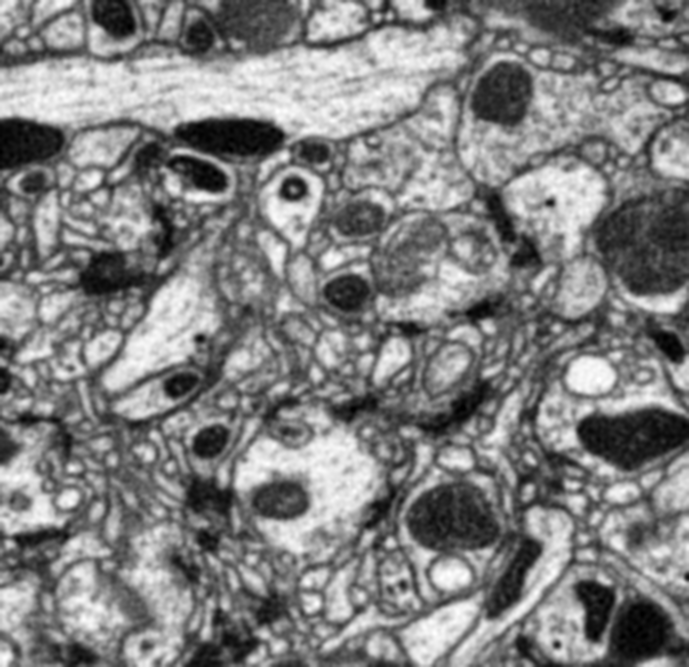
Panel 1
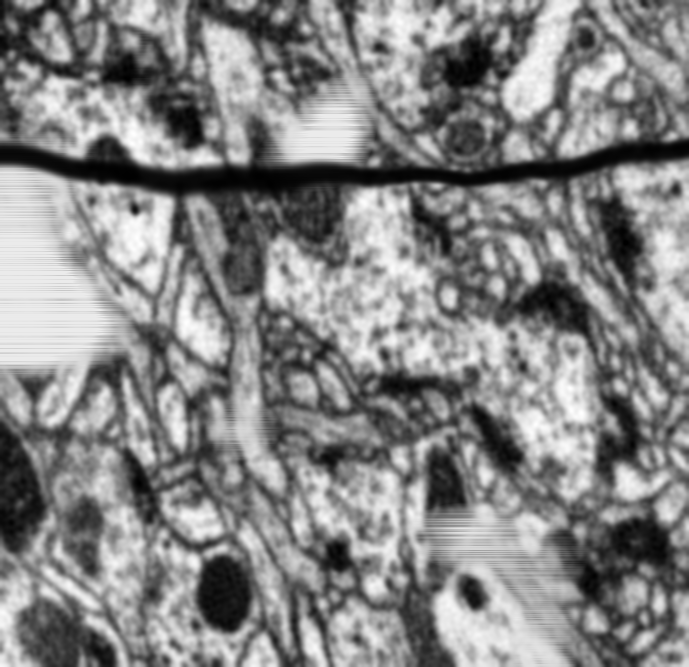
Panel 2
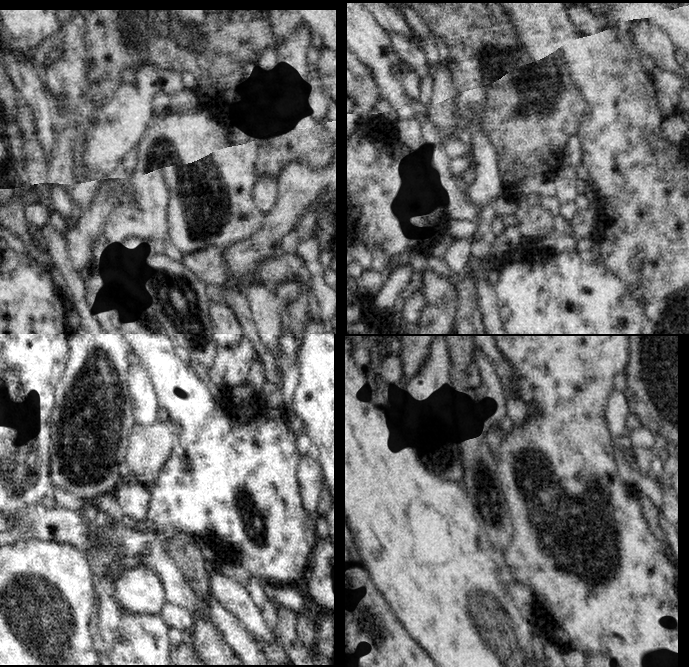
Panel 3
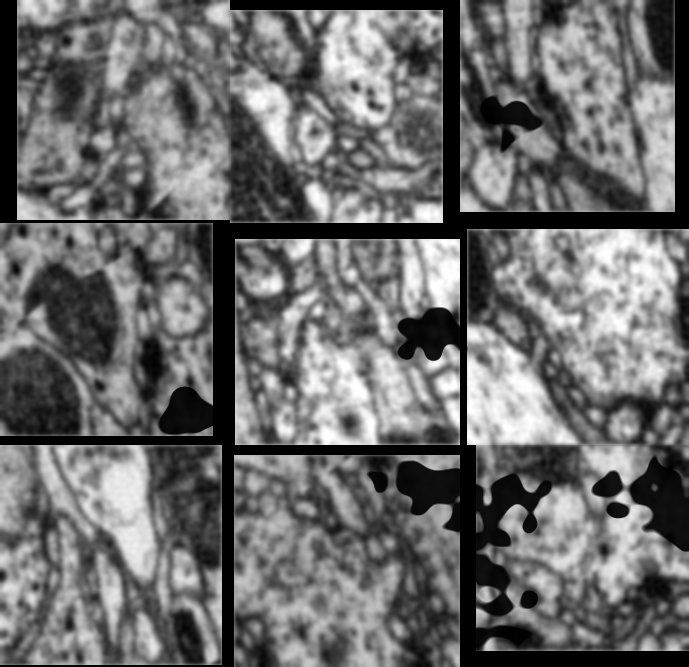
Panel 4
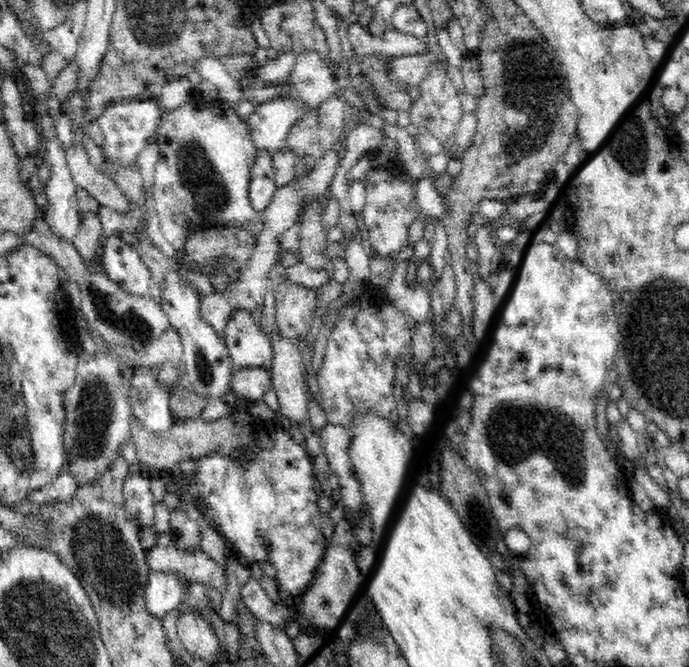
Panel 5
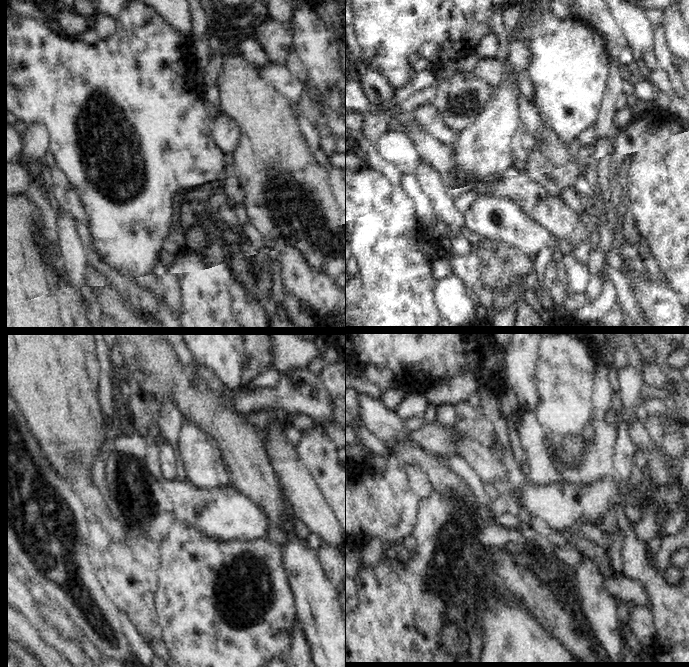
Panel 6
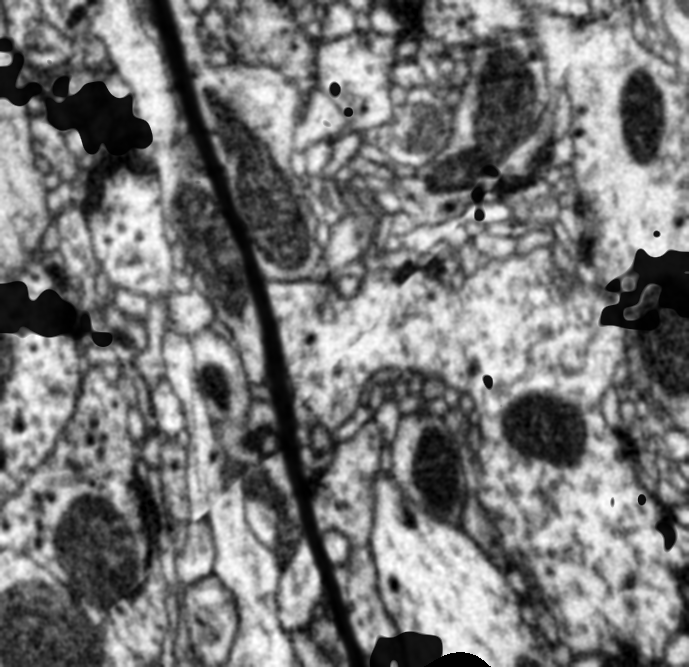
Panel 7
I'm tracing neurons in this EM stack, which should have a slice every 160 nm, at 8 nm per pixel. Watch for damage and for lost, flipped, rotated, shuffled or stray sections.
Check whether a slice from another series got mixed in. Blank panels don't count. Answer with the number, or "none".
1

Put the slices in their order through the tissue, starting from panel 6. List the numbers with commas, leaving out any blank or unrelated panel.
6, 2, 4, 7, 5, 3

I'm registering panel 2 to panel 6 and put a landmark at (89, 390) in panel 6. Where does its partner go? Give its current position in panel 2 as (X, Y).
(72, 373)

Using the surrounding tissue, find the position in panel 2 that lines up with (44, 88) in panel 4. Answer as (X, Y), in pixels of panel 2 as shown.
(497, 103)

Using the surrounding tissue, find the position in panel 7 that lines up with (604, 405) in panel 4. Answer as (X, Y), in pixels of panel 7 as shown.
(582, 624)

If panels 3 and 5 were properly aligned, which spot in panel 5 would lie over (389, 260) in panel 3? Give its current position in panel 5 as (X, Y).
(384, 269)

